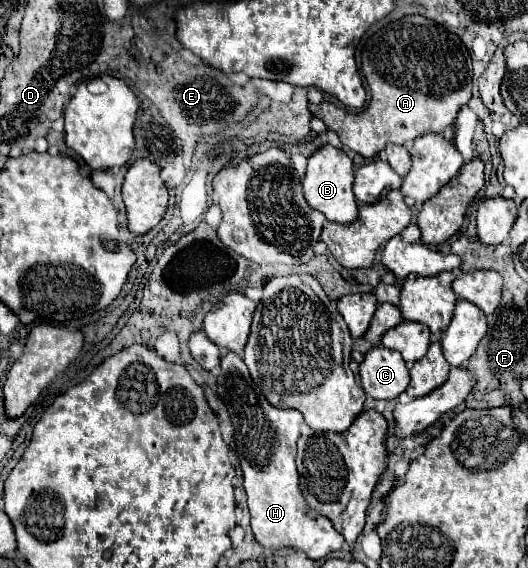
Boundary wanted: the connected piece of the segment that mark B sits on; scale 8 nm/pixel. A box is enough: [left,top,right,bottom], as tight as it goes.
[303,145,359,223]

